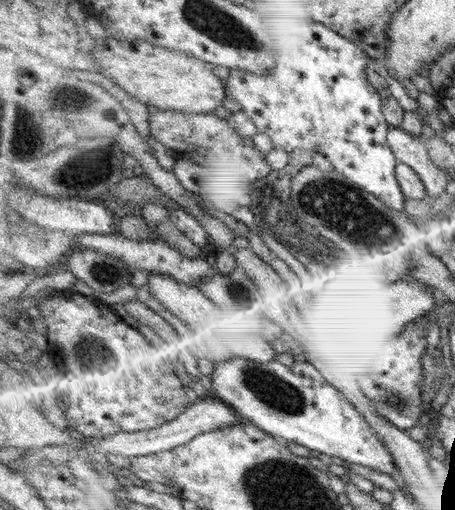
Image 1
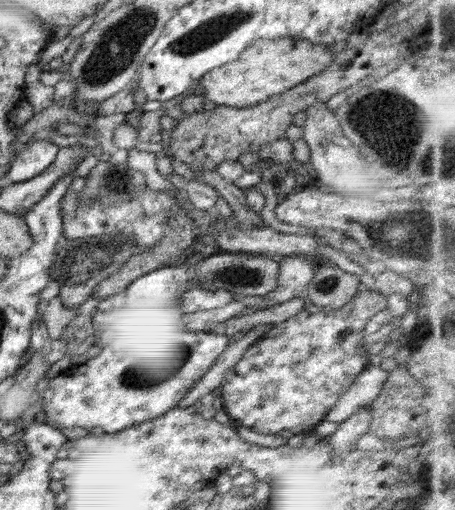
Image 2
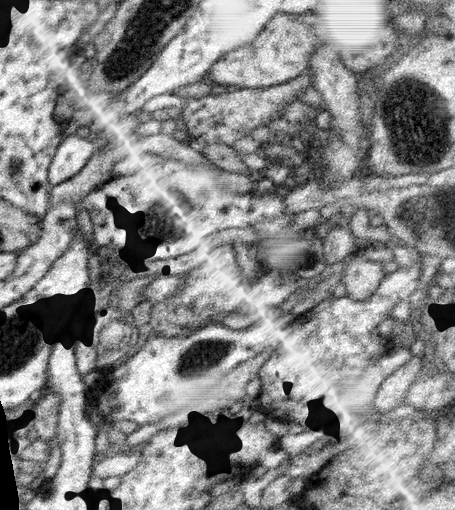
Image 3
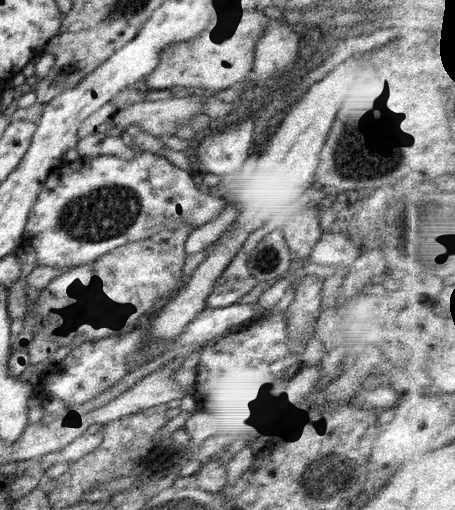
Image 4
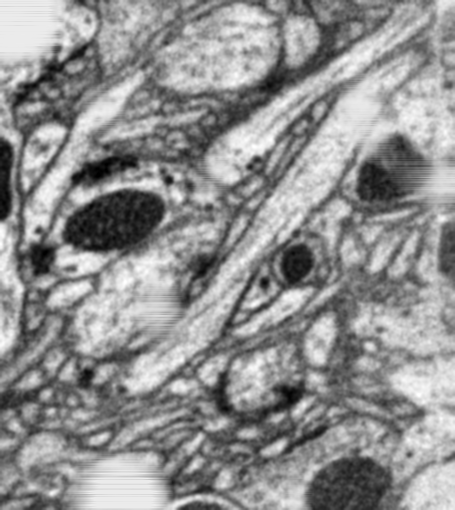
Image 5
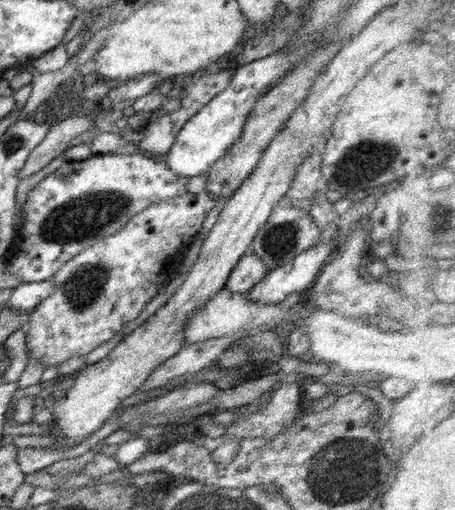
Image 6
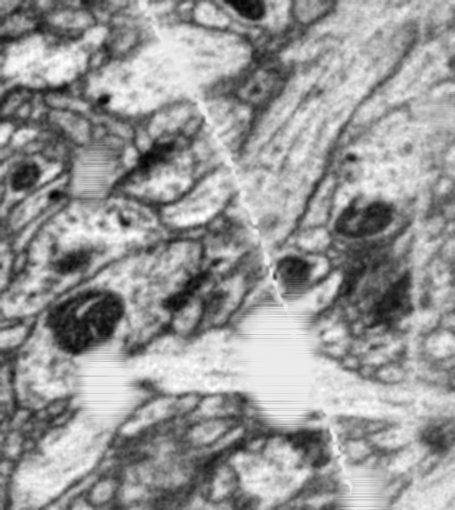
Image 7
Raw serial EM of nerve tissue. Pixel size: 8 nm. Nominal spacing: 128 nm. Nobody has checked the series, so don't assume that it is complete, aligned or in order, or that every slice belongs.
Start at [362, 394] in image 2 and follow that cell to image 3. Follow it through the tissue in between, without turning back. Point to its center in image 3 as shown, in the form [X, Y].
[384, 367]

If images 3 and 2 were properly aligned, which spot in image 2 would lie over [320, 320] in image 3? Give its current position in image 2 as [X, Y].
[291, 336]

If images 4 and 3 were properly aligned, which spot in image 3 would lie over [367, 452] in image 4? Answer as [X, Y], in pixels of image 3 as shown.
[420, 445]

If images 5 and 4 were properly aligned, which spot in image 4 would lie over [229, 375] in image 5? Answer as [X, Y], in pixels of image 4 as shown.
[207, 365]

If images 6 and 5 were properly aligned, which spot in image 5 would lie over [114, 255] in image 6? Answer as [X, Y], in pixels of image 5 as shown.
[133, 262]

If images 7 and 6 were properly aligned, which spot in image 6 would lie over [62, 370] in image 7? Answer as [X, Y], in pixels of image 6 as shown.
[64, 334]

